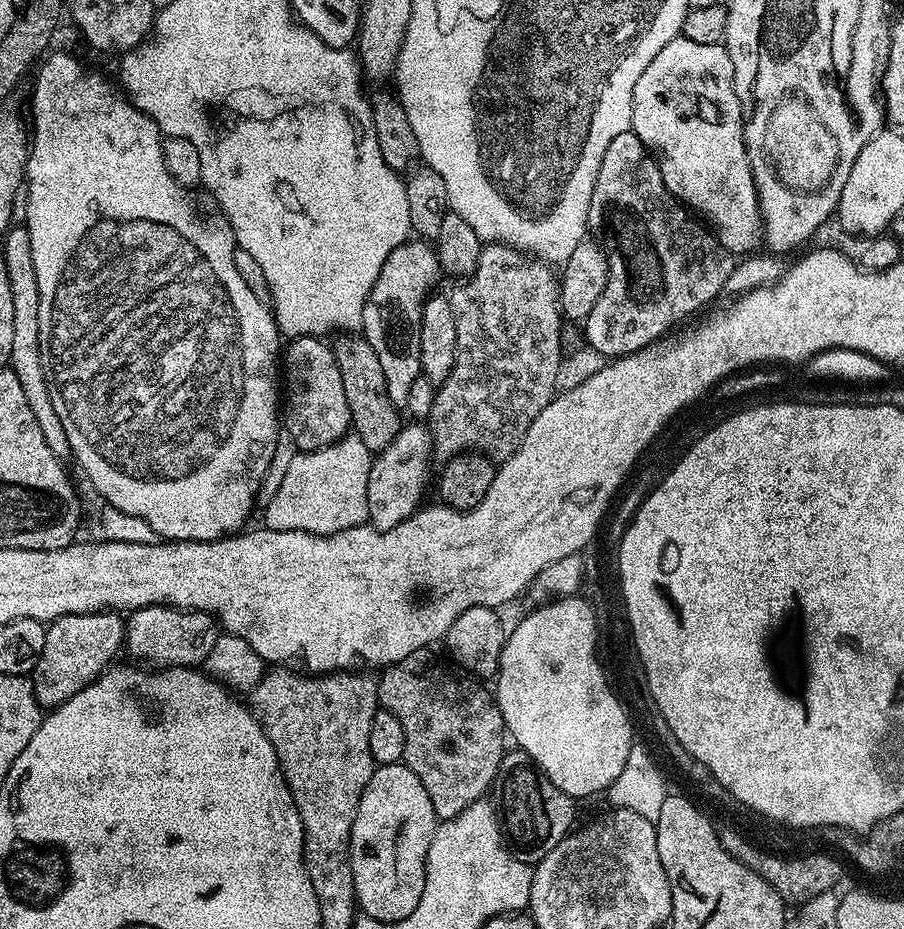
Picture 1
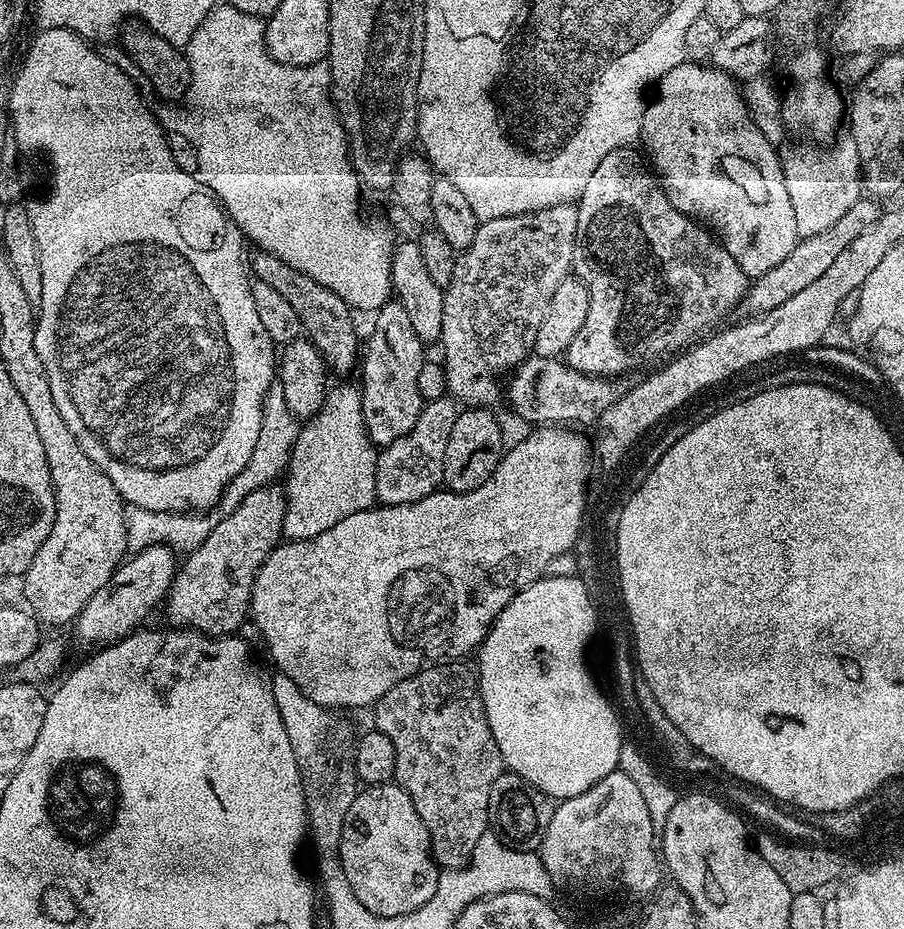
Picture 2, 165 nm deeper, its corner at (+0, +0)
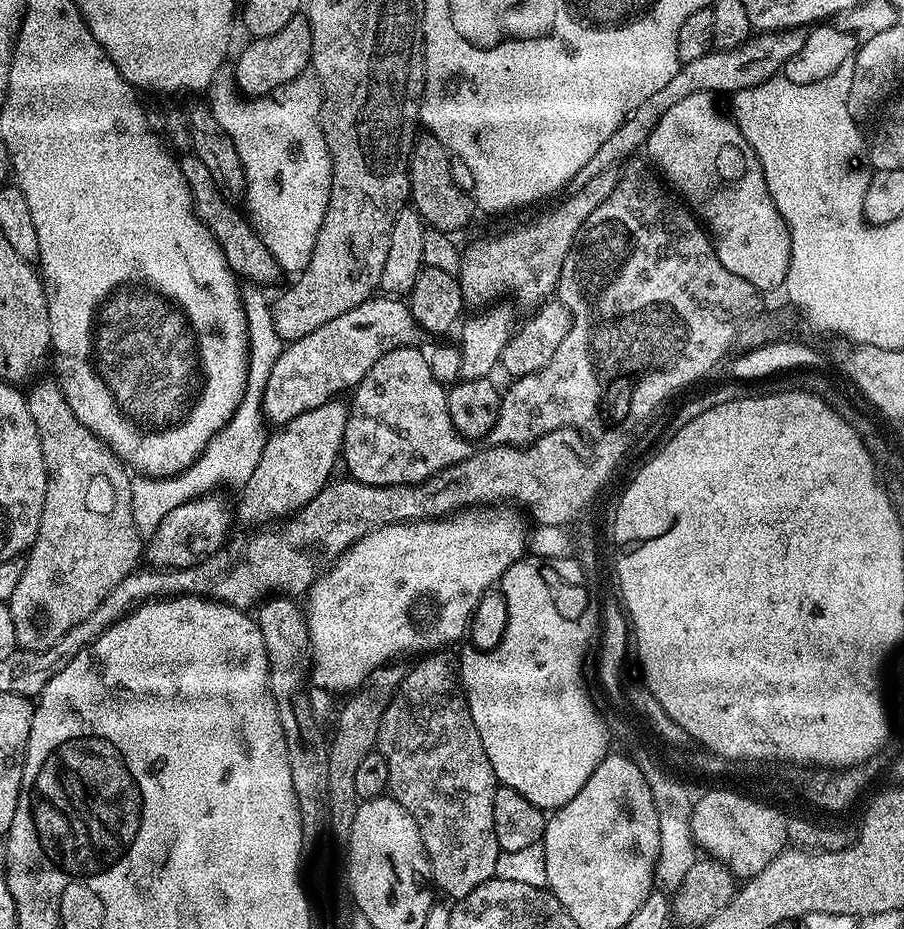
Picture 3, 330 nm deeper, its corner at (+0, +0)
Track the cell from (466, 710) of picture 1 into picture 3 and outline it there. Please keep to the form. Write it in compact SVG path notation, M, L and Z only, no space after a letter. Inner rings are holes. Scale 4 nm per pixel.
M437 650L423 658L417 659L411 669L410 667L404 673L404 680L398 686L396 693L392 695L390 706L386 706L386 714L382 714L382 726L378 726L378 738L376 747L386 758L386 767L390 770L388 779L388 792L392 799L397 800L401 806L414 818L418 830L422 834L424 849L430 862L432 871L430 880L437 889L441 888L452 902L466 898L478 886L482 886L486 881L496 876L496 863L500 857L500 847L498 838L494 834L494 794L498 787L498 781L494 770L490 766L490 758L486 758L486 750L482 746L482 738L478 738L478 726L474 726L474 718L470 714L470 701L466 698L464 688L460 684L460 673L458 671L458 660L455 655L451 656L451 651Z

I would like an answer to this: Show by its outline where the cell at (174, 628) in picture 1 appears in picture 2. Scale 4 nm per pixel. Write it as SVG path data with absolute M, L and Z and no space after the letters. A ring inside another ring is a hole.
M265 486L248 494L238 510L234 510L229 516L220 516L210 538L206 538L206 542L202 542L202 546L198 546L193 552L187 553L179 565L166 597L167 623L173 628L192 628L207 636L230 636L239 633L244 620L246 624L250 616L254 578L284 536L285 514L283 487Z

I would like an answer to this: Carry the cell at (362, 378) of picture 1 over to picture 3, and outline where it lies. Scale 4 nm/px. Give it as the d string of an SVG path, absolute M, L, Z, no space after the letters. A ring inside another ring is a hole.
M188 154L180 160L180 169L188 183L196 213L204 225L212 231L218 246L222 246L222 254L226 254L226 262L233 274L241 281L249 280L252 284L272 284L282 276L282 269L278 266L274 254L270 254L270 250L253 228L252 221L241 209L239 212L232 205L235 203L216 185L205 164L196 156Z

